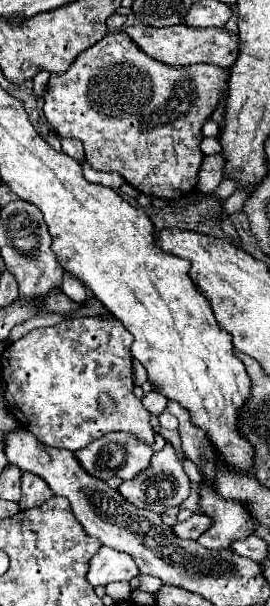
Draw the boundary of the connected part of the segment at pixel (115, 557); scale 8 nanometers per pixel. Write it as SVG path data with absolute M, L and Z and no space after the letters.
M101 546L99 552L89 562L87 580L93 586L99 586L99 584L105 586L105 584L117 582L117 580L129 582L137 574L139 574L139 568L133 562L133 556L119 552L119 550L113 550L109 546Z

